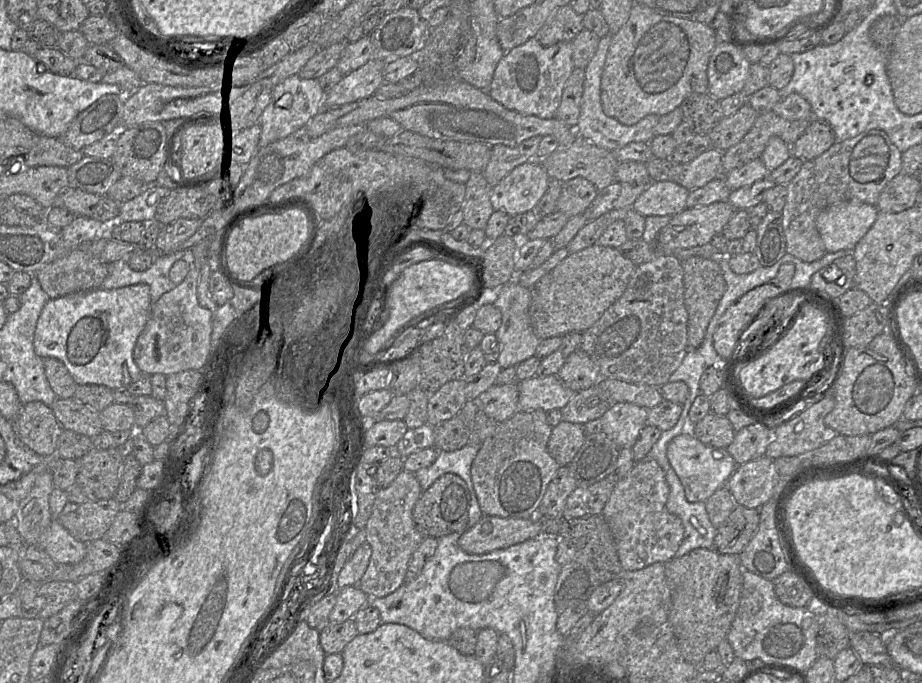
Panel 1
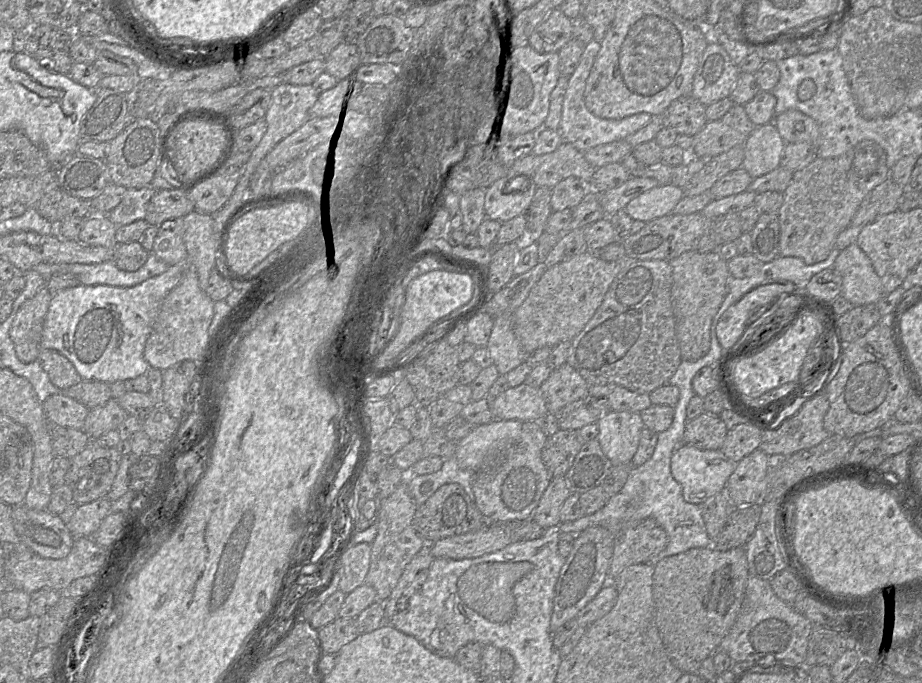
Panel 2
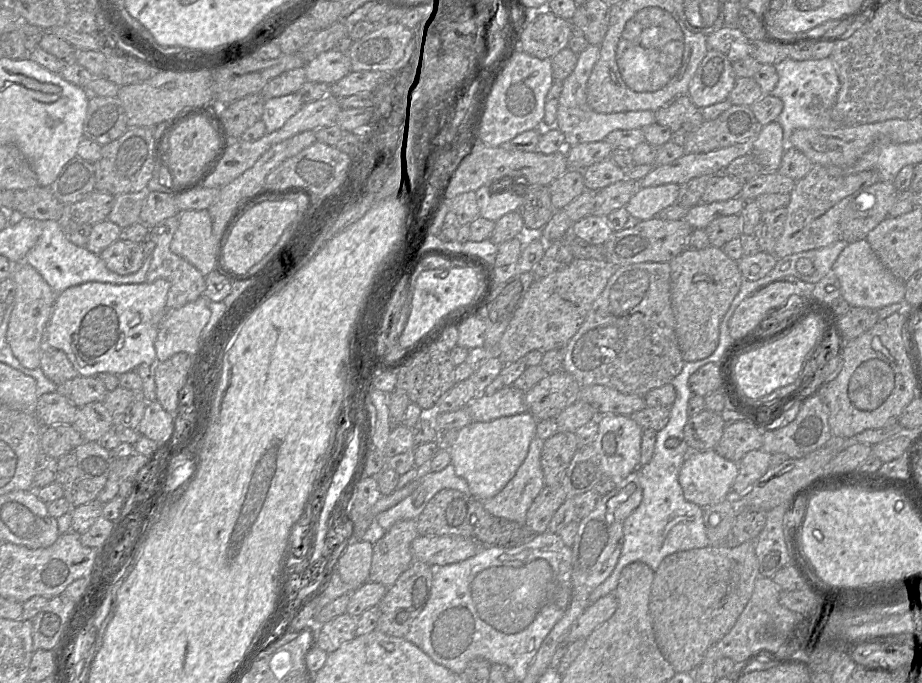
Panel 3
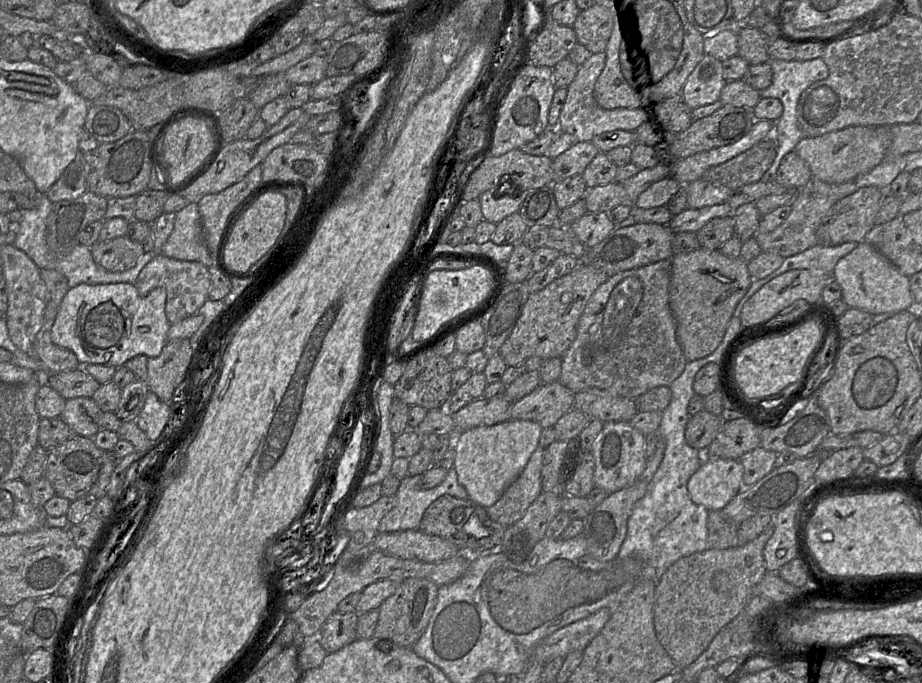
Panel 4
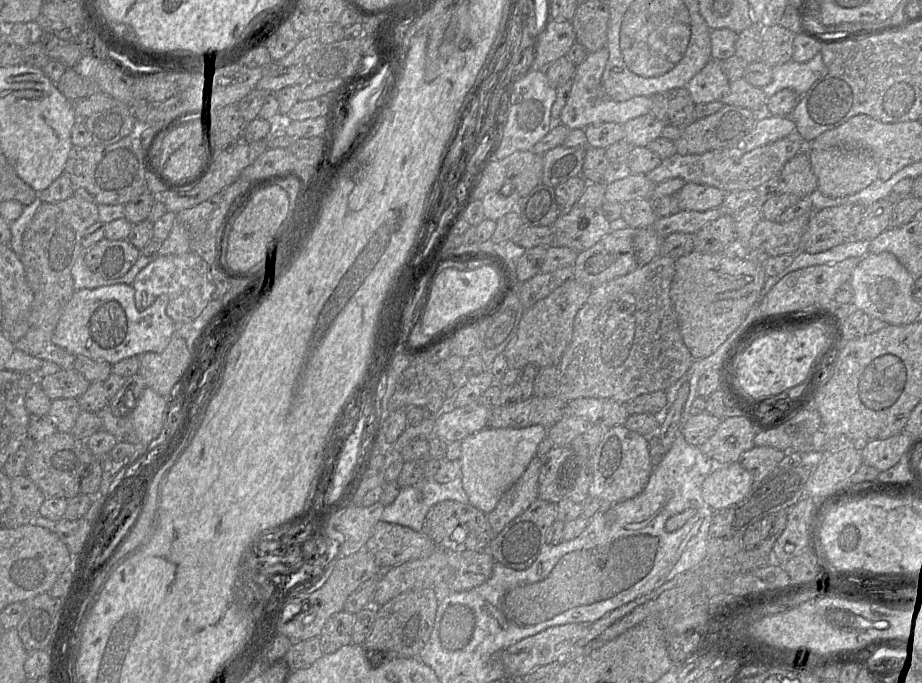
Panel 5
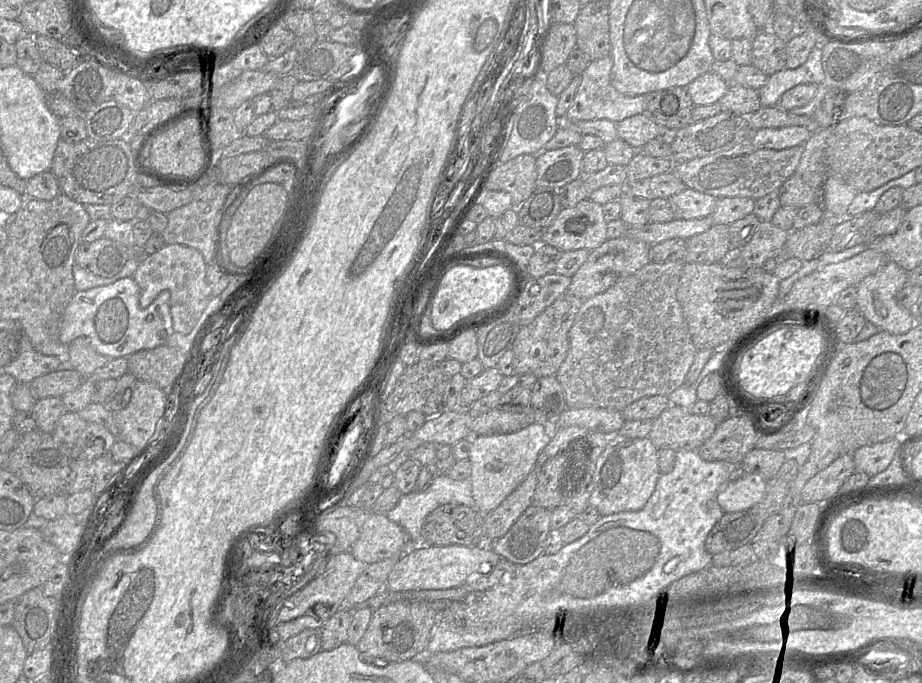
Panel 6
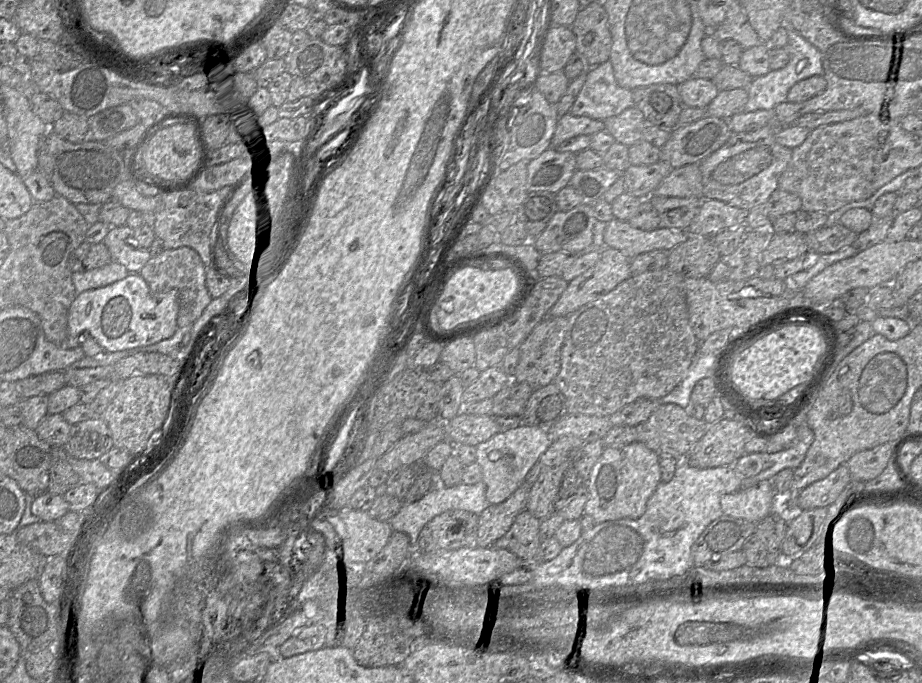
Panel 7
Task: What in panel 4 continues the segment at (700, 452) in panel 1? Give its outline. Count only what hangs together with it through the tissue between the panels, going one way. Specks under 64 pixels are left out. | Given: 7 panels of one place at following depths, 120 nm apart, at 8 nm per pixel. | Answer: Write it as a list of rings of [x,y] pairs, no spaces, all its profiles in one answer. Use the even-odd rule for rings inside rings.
[[[705,457],[702,465],[690,477],[687,490],[691,500],[708,511],[722,510],[743,488],[743,466],[737,459]]]

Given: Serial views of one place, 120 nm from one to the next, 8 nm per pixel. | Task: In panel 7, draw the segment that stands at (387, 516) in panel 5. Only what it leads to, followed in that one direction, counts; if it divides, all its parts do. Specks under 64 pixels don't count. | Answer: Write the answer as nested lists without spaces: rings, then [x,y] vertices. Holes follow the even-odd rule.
[[[483,481],[473,484],[459,484],[453,487],[447,487],[440,484],[430,490],[422,498],[414,502],[403,502],[399,512],[389,520],[393,531],[406,534],[411,543],[411,556],[420,553],[417,550],[417,540],[420,531],[435,516],[449,510],[465,510],[480,515],[491,504],[486,499],[486,486]]]

